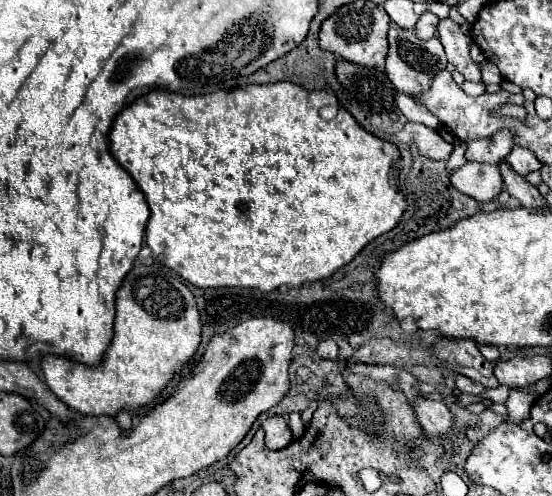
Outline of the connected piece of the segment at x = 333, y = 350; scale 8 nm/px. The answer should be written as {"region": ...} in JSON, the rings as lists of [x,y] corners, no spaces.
{"region":[[[330,339],[322,341],[316,351],[318,351],[318,355],[320,355],[322,359],[330,359],[330,361],[336,361],[336,359],[338,359],[338,347],[336,347],[336,343],[330,341]]]}

